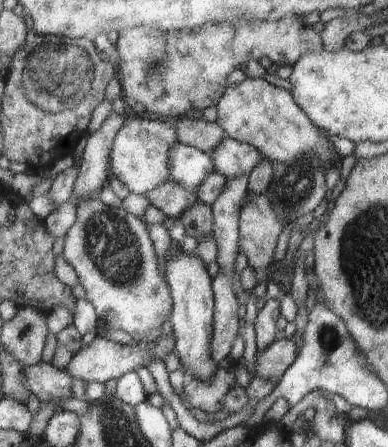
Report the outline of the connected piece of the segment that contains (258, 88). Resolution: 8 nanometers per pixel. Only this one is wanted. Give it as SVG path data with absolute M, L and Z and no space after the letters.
M246 77L242 83L230 86L221 102L217 104L217 108L216 122L224 134L238 142L253 146L264 159L273 164L288 162L308 151L314 151L326 168L341 164L342 157L336 152L332 142L320 136L294 96L282 87L268 84L266 79Z

